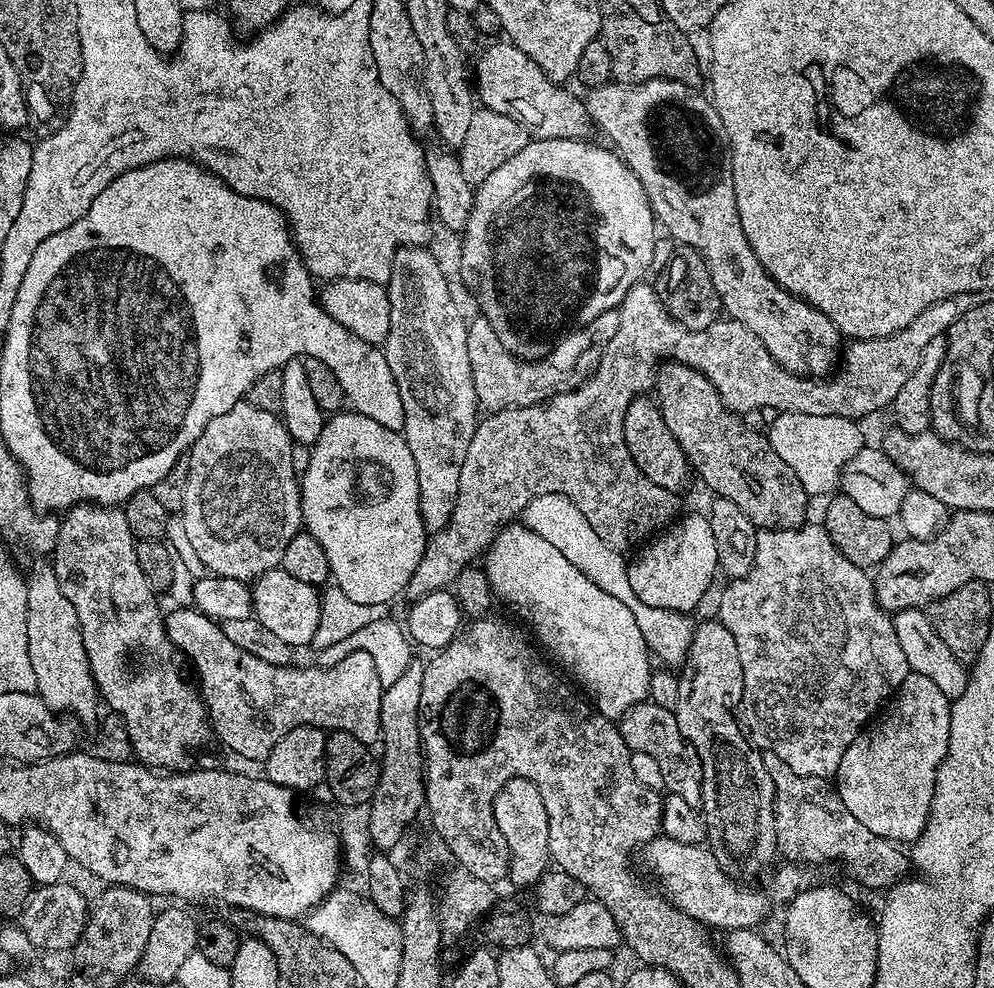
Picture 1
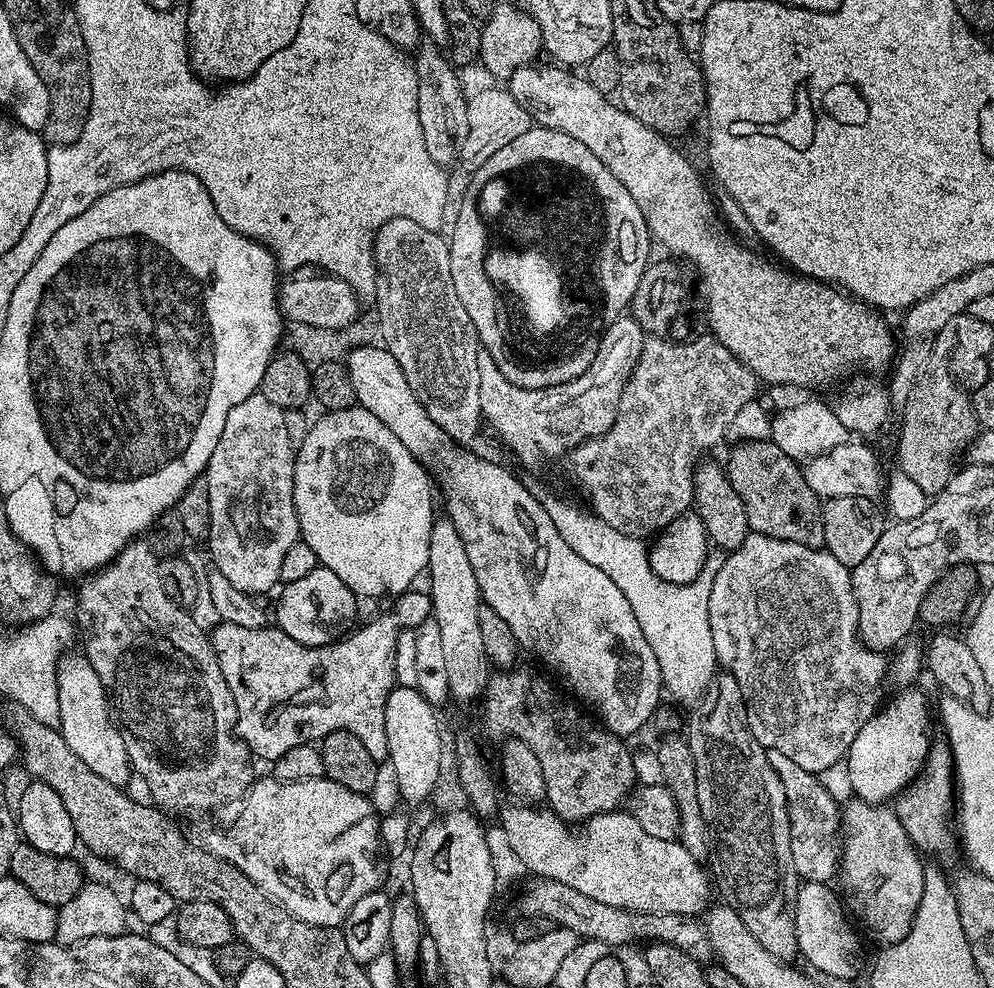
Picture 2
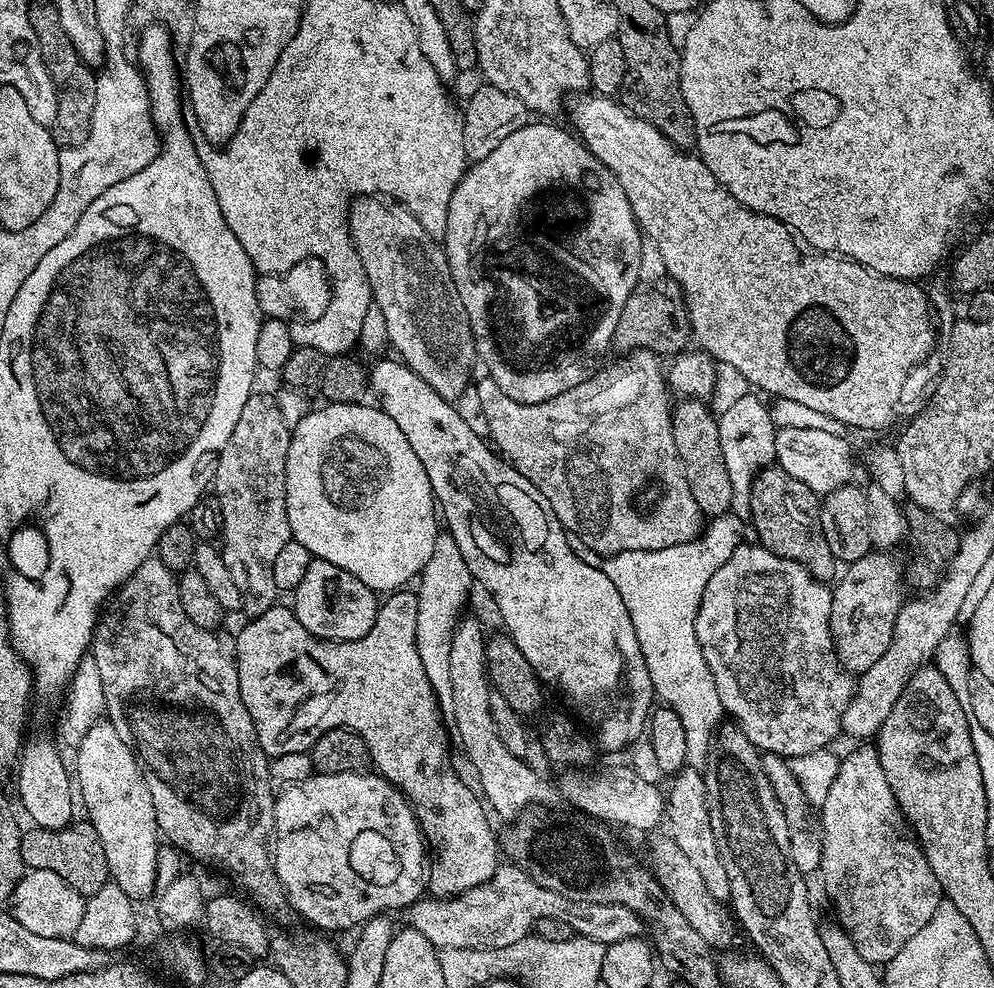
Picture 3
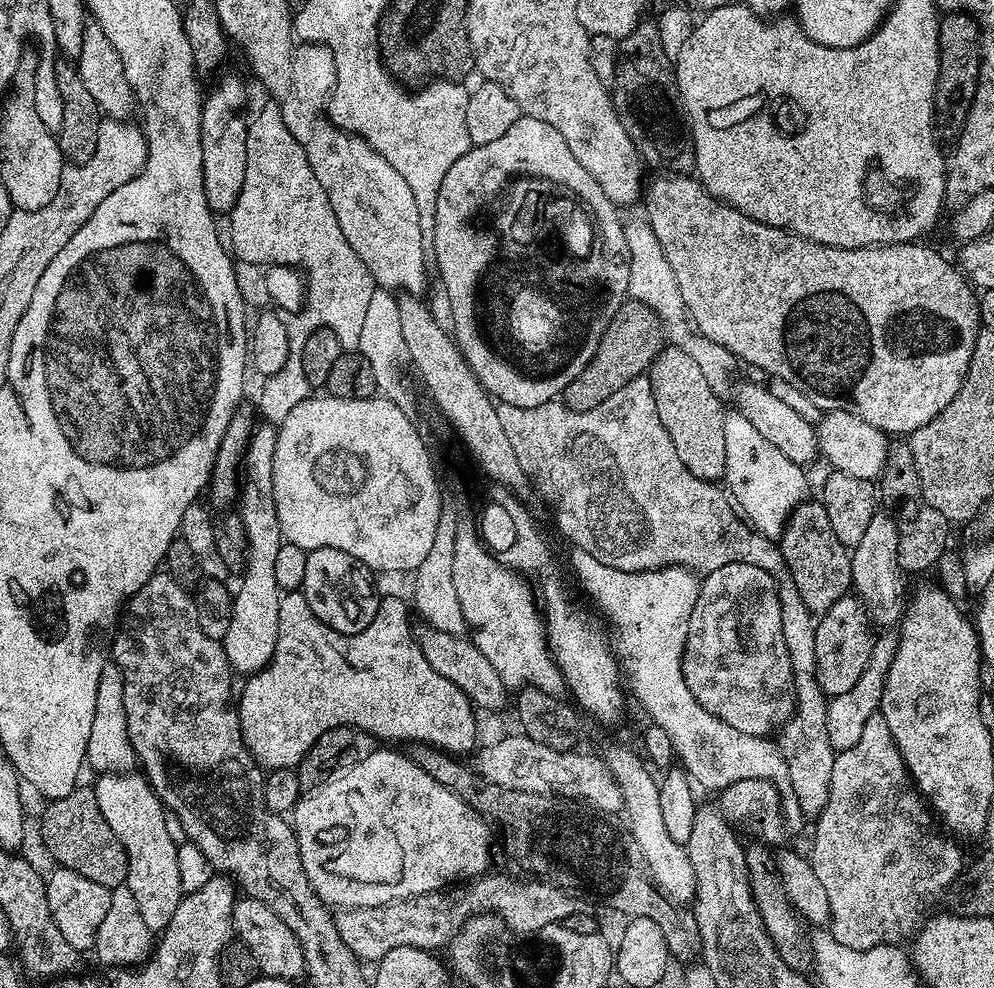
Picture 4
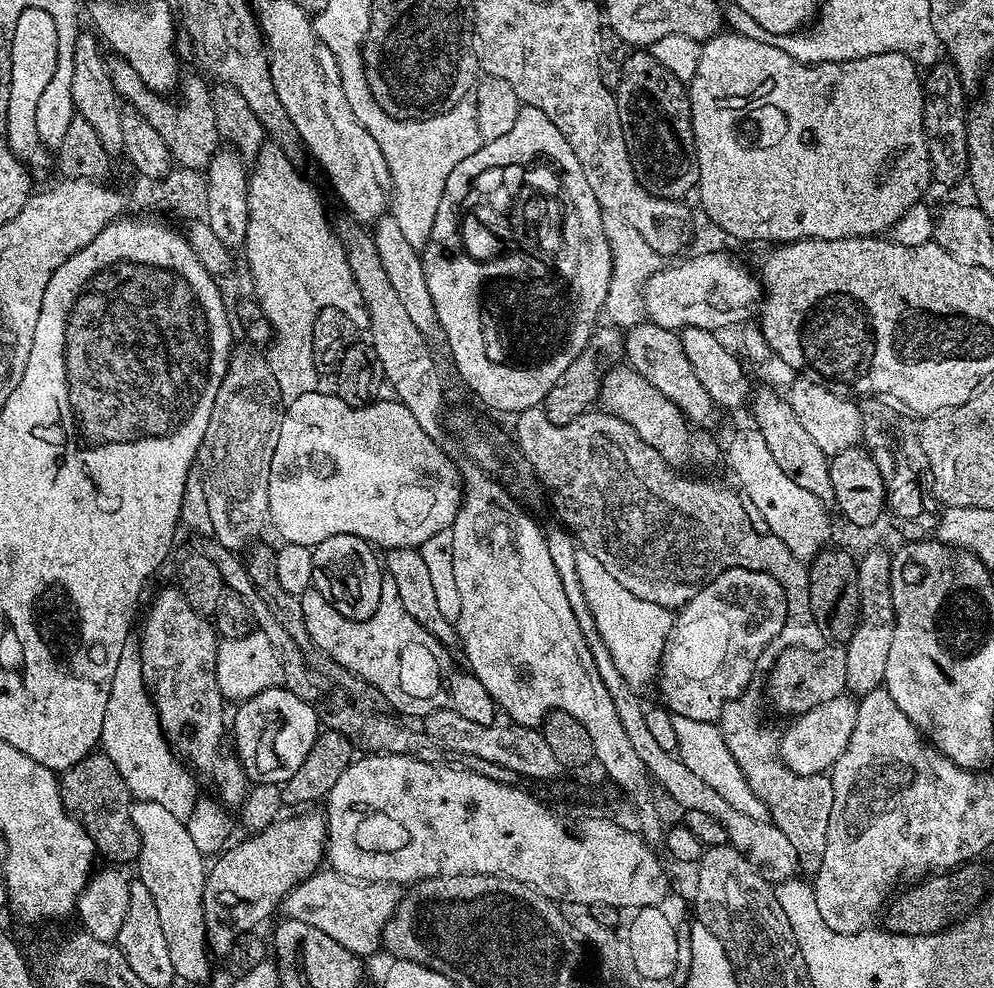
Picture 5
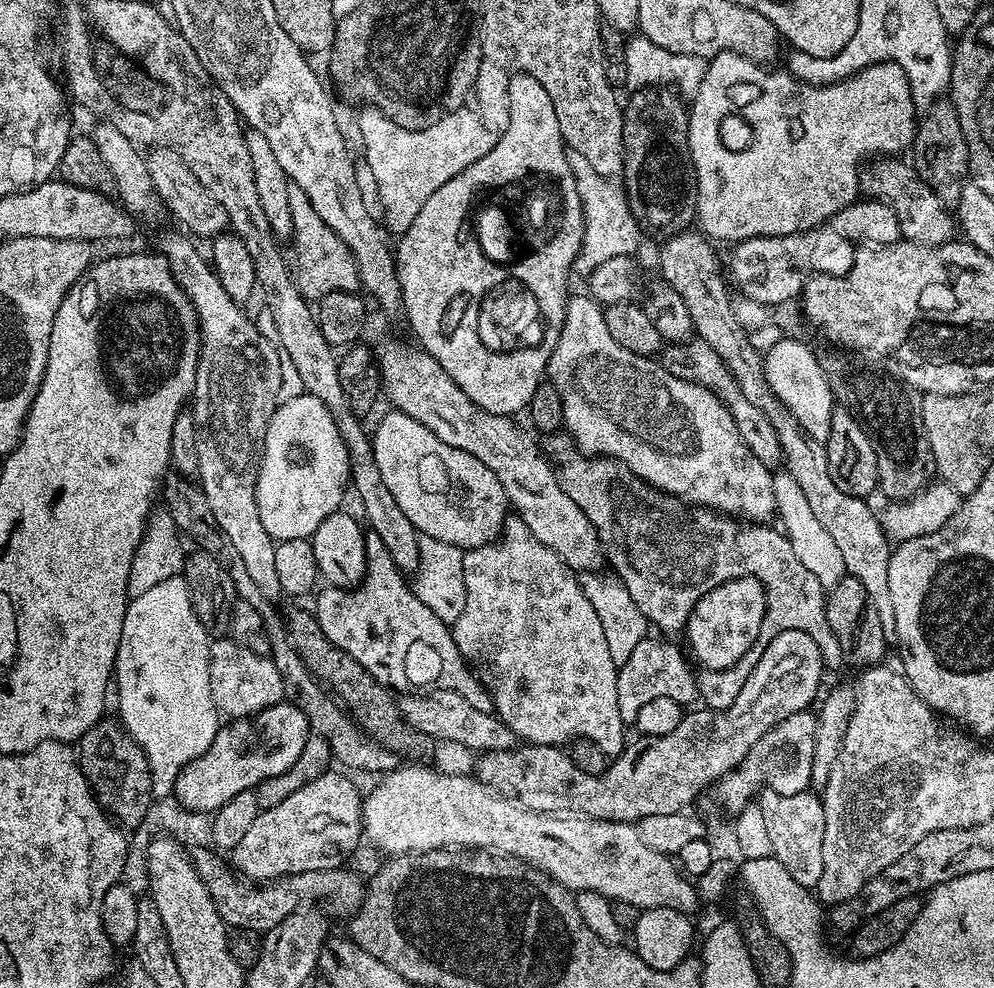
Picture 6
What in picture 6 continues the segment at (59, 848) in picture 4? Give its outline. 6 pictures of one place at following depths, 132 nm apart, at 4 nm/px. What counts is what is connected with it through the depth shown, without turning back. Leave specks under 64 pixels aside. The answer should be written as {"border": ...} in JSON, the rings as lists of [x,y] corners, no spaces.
{"border":[[[101,718],[78,741],[78,759],[80,769],[84,771],[84,777],[88,779],[88,785],[96,794],[96,800],[101,808],[108,813],[115,823],[125,830],[135,830],[146,817],[147,808],[154,799],[152,794],[151,768],[148,765],[147,754],[129,736],[127,729],[115,719]]]}

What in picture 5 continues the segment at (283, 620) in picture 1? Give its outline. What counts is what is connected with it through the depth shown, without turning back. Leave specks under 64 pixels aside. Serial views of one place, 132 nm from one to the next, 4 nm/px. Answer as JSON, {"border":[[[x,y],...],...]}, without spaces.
{"border":[[[334,534],[334,538],[326,538],[326,542],[312,549],[312,587],[317,588],[336,607],[338,614],[351,620],[370,618],[374,610],[378,610],[378,602],[382,598],[382,582],[386,579],[381,557],[376,555],[377,549],[368,541],[354,534]]]}

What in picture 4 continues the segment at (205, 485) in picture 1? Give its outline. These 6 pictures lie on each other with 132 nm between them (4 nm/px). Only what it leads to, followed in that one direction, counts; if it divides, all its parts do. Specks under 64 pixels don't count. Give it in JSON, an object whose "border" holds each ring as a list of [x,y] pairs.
{"border":[[[272,426],[257,427],[248,440],[242,465],[242,487],[238,497],[238,513],[248,532],[247,560],[239,577],[240,589],[232,598],[230,630],[222,641],[228,663],[237,673],[261,672],[272,660],[278,642],[278,606],[282,595],[274,578],[274,558],[282,543],[278,510],[274,506],[274,446],[277,429]]]}

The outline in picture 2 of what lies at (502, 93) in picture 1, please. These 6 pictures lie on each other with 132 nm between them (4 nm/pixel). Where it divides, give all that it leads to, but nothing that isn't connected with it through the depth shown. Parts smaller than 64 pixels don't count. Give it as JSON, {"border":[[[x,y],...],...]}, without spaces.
{"border":[[[535,63],[520,67],[507,81],[508,91],[527,107],[539,127],[553,128],[562,134],[570,134],[574,142],[582,142],[582,146],[586,146],[586,150],[590,150],[594,158],[598,158],[598,162],[602,162],[606,170],[610,170],[610,174],[614,174],[614,178],[618,178],[618,182],[630,190],[630,198],[638,202],[638,210],[642,210],[642,218],[651,239],[661,240],[673,257],[687,262],[695,275],[704,279],[704,292],[708,295],[707,331],[722,346],[726,346],[734,358],[742,361],[756,375],[757,381],[789,384],[792,388],[824,388],[850,375],[856,367],[865,368],[868,372],[880,372],[888,363],[893,363],[898,352],[896,340],[892,337],[891,326],[880,317],[883,315],[877,309],[831,283],[793,274],[775,259],[767,260],[743,248],[731,236],[733,233],[721,223],[717,209],[716,212],[712,209],[712,196],[703,178],[672,145],[675,143],[669,142],[654,129],[647,128],[619,103],[611,104],[608,101],[611,99],[605,93],[594,90],[594,86],[590,86],[583,75],[575,76],[572,73],[575,71],[564,66],[536,67]]]}

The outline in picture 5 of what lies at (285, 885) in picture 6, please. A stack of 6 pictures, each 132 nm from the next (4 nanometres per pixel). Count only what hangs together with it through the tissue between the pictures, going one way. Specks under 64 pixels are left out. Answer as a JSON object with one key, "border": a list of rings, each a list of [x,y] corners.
{"border":[[[317,870],[314,875],[306,878],[284,895],[282,912],[289,920],[306,922],[306,926],[314,926],[322,930],[322,934],[330,934],[330,938],[334,938],[338,946],[346,946],[346,950],[350,950],[355,956],[369,958],[368,956],[374,955],[376,951],[378,953],[381,951],[384,927],[386,922],[390,922],[394,910],[399,906],[401,895],[401,889],[394,884],[370,884],[350,880],[346,876],[341,876],[339,872]]]}

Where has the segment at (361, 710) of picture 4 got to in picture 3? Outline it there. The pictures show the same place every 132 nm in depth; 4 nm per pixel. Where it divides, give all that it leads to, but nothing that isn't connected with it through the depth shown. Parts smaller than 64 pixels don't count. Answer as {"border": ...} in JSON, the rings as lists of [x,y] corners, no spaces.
{"border":[[[397,590],[391,593],[385,599],[388,601],[385,604],[383,601],[377,607],[374,626],[370,626],[370,630],[366,634],[362,634],[362,638],[354,638],[353,640],[323,640],[322,638],[318,638],[314,634],[310,634],[310,630],[306,630],[306,626],[302,626],[302,622],[298,622],[295,612],[292,611],[287,603],[277,602],[272,605],[270,610],[263,612],[261,616],[251,617],[247,621],[248,625],[237,634],[234,663],[238,670],[238,686],[242,690],[242,702],[246,702],[246,710],[250,710],[250,718],[256,727],[258,742],[269,758],[281,756],[282,754],[308,752],[314,746],[314,742],[318,742],[318,738],[322,738],[322,734],[326,734],[326,730],[349,728],[351,732],[357,732],[362,737],[368,747],[368,758],[371,767],[379,775],[383,776],[384,779],[391,782],[393,786],[400,789],[414,805],[416,820],[420,823],[420,831],[424,834],[424,843],[427,851],[430,853],[431,859],[432,856],[436,859],[433,864],[431,861],[426,868],[427,891],[433,897],[447,898],[450,896],[460,896],[474,886],[482,886],[495,874],[498,867],[498,861],[496,861],[498,840],[496,844],[496,832],[492,829],[491,822],[488,821],[490,812],[486,807],[485,801],[468,789],[452,768],[451,770],[448,769],[448,732],[444,729],[446,721],[440,714],[440,704],[436,700],[434,690],[430,686],[430,678],[426,678],[426,670],[422,670],[422,658],[418,658],[418,646],[416,645],[418,598],[415,591],[408,591]]]}

